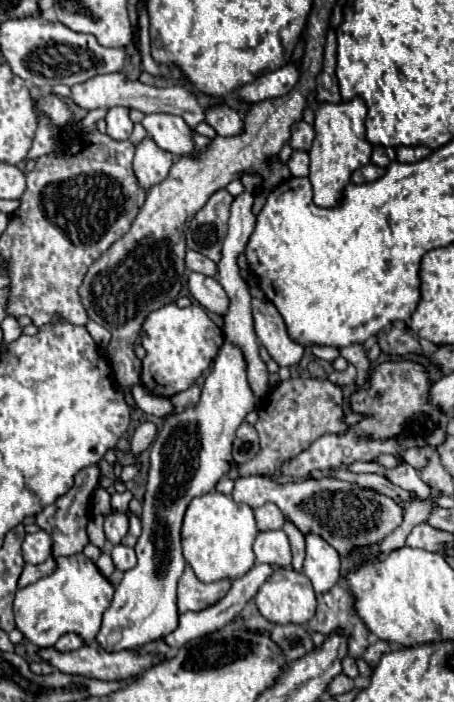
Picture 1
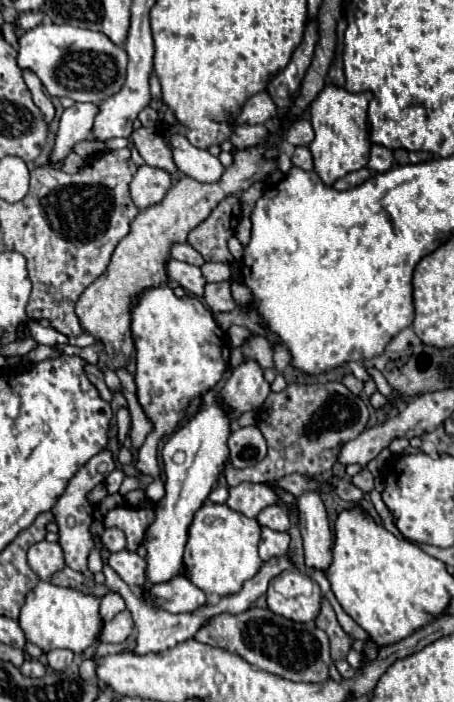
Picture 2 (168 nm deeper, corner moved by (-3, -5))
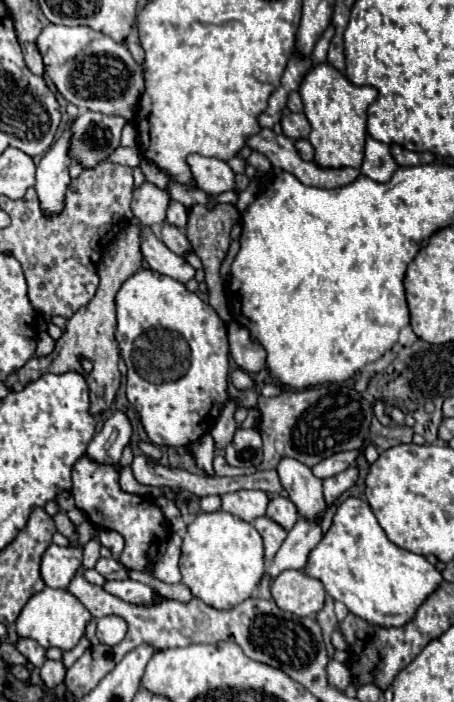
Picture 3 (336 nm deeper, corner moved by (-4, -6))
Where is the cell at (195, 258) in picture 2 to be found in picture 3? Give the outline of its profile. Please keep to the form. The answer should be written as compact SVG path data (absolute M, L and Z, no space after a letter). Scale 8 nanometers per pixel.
M162 224L162 230L160 230L160 240L178 256L184 256L188 252L192 252L192 244L188 242L186 234L176 228L176 226L170 226L170 224Z

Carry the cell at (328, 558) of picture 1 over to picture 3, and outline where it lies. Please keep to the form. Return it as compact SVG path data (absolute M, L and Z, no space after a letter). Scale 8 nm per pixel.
M282 458L282 462L278 464L278 474L280 474L280 482L282 482L284 490L288 492L290 500L296 504L298 514L302 518L308 516L308 520L322 520L322 516L326 512L324 488L322 488L324 480L320 480L318 476L312 476L312 470L294 458Z

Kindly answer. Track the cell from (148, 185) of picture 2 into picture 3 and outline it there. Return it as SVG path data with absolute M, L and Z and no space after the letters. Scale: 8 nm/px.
M144 182L142 186L134 188L132 212L144 226L162 224L166 220L168 204L170 204L170 194L152 182Z

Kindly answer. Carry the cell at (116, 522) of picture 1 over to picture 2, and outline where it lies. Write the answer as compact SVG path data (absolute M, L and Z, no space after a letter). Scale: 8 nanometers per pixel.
M113 527L113 529L105 529L101 541L103 541L103 545L105 545L111 553L125 549L125 533L123 533L121 529L115 529L115 527Z

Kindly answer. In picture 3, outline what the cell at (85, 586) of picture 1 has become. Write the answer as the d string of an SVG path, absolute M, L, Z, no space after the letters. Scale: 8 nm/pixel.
M44 588L42 592L34 594L28 604L22 608L18 620L16 620L16 630L18 636L26 636L36 640L42 648L60 648L62 652L72 650L78 640L84 636L88 622L92 620L92 614L76 596L72 596L68 590L54 590L54 588Z

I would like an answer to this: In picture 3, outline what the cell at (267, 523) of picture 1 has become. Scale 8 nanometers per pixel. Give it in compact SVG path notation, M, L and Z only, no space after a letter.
M276 496L276 498L270 500L266 516L272 518L274 522L278 522L284 530L290 530L296 524L296 520L298 520L298 510L288 498Z

